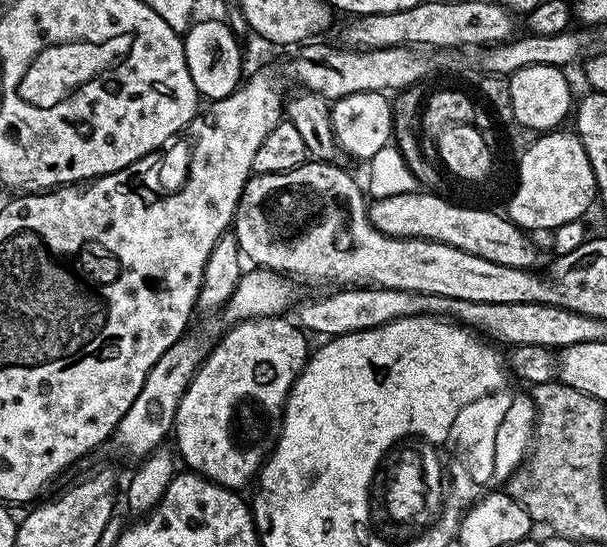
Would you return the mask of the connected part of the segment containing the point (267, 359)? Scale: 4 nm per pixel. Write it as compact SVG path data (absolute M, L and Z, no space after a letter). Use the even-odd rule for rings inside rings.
M257 316L254 320L241 320L233 324L215 341L196 377L182 394L176 411L174 440L179 459L184 460L189 469L199 472L215 484L233 490L243 489L243 484L251 485L260 467L272 451L284 404L300 371L310 359L309 337L292 323L291 319L279 316Z

